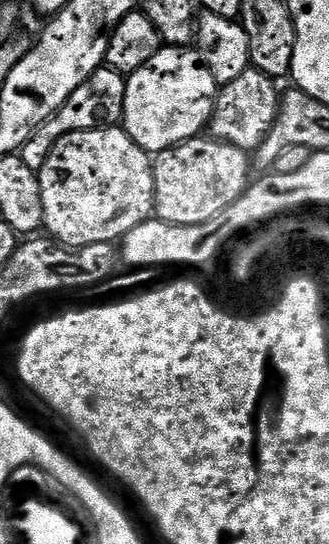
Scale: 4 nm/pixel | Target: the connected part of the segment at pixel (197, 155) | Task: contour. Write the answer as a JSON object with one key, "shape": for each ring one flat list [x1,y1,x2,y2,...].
{"shape":[[198,135,156,154,153,161,156,220,172,225,198,225,227,211,251,184,249,157,246,150,218,141,212,135]]}

